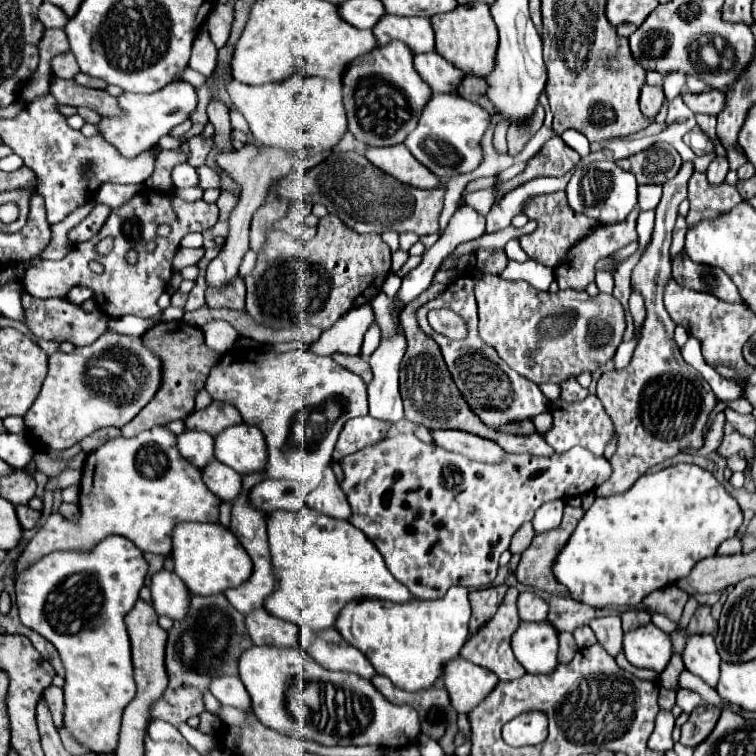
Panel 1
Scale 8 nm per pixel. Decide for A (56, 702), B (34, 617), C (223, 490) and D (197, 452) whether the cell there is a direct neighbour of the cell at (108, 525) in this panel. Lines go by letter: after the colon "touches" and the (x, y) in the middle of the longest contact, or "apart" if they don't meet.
A: apart
B: touches (84, 552)
C: touches (207, 486)
D: touches (184, 457)

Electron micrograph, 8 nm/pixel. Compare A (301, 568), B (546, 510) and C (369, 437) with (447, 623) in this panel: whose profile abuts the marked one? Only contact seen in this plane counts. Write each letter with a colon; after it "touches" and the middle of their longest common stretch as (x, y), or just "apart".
A: touches (369, 598)
B: apart
C: apart

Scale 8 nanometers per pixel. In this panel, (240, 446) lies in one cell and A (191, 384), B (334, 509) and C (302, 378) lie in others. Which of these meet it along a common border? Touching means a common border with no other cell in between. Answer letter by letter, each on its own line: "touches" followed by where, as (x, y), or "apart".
A: apart
B: apart
C: touches (264, 440)

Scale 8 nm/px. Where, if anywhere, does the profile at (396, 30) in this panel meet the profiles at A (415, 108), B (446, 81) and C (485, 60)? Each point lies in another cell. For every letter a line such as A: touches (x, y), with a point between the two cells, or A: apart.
A: touches (402, 42)
B: touches (424, 51)
C: touches (433, 34)

